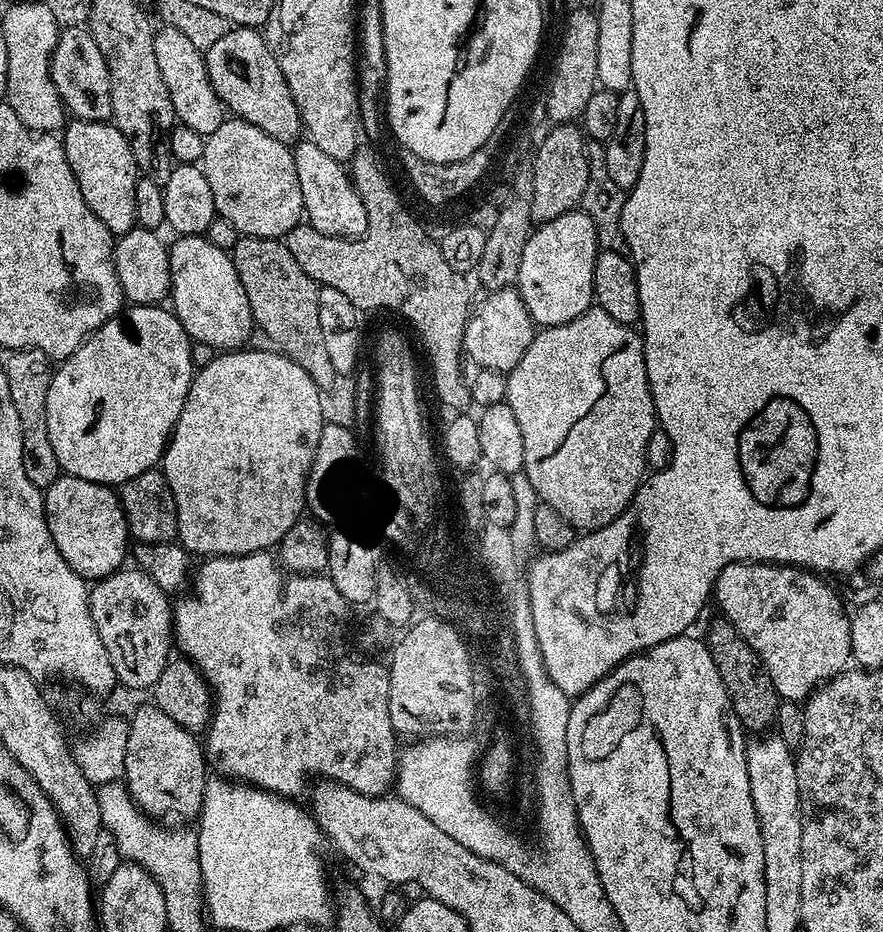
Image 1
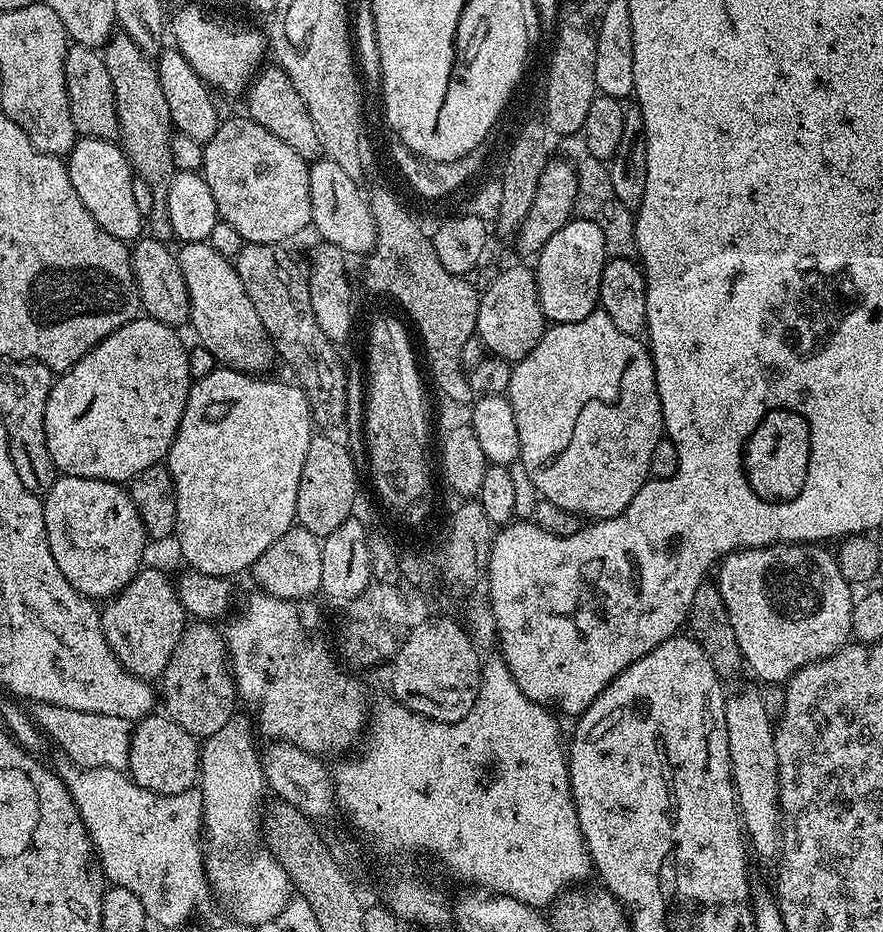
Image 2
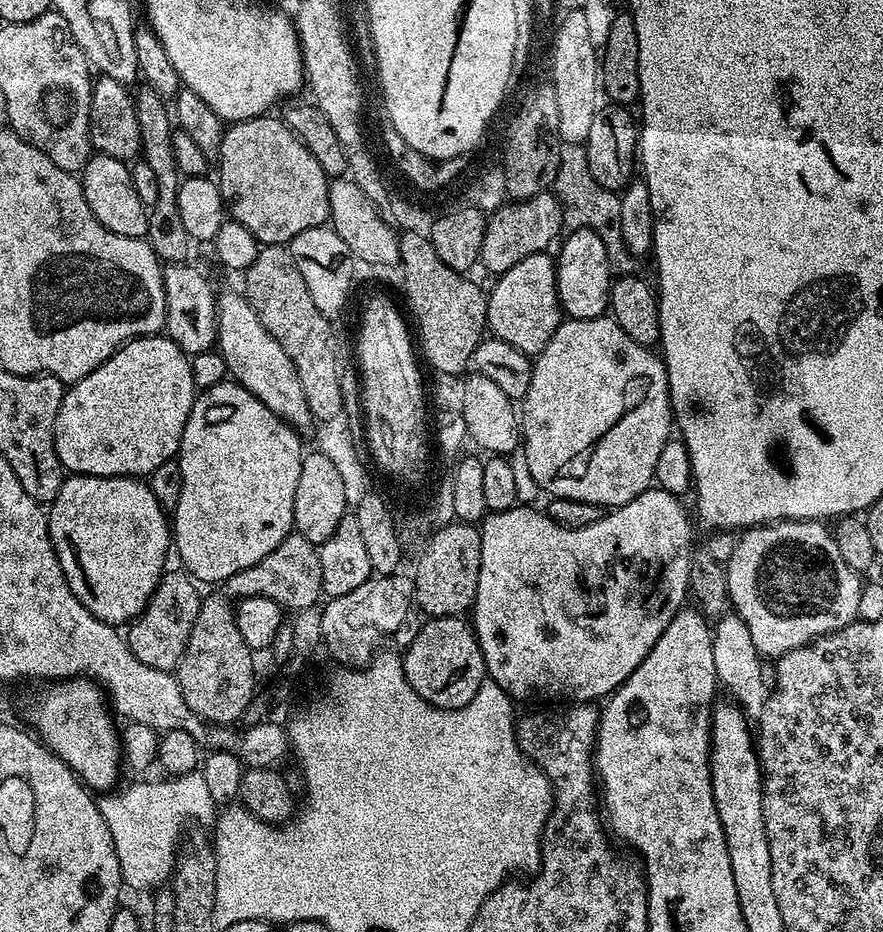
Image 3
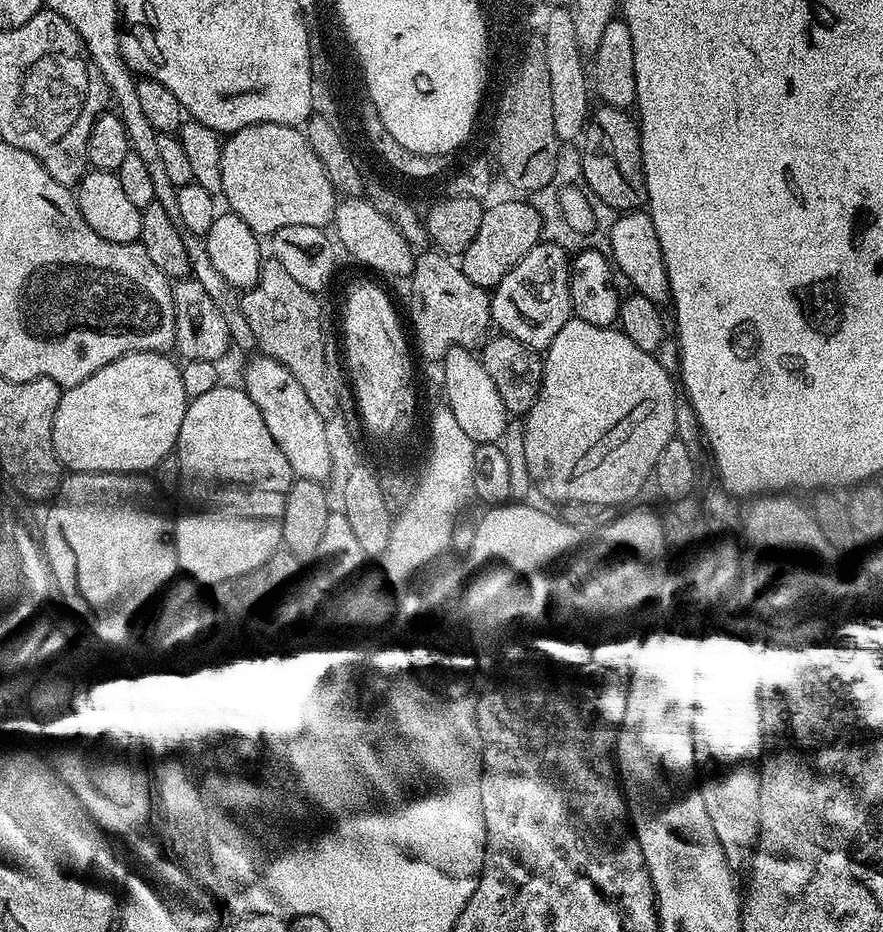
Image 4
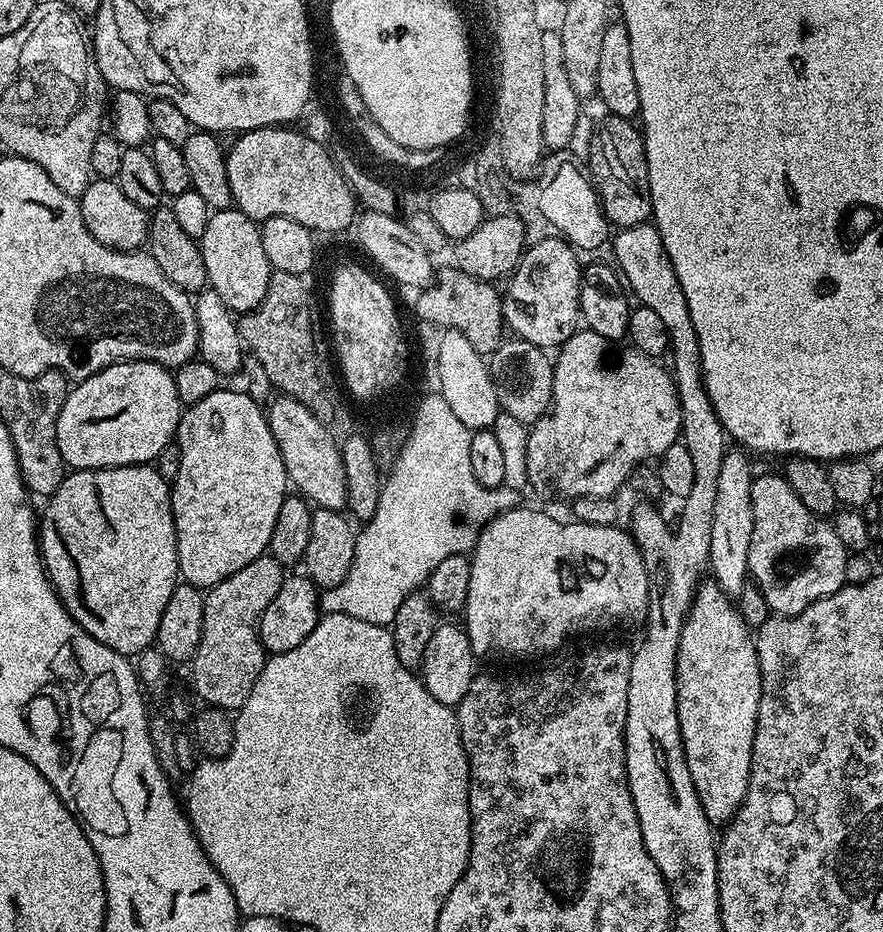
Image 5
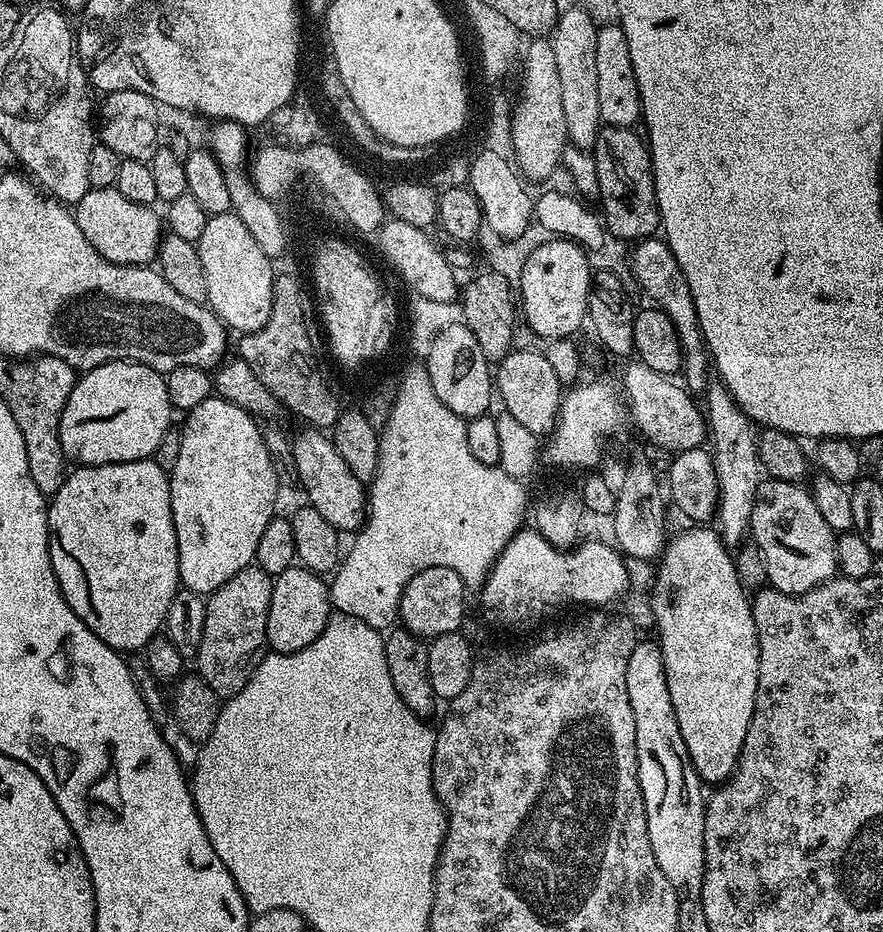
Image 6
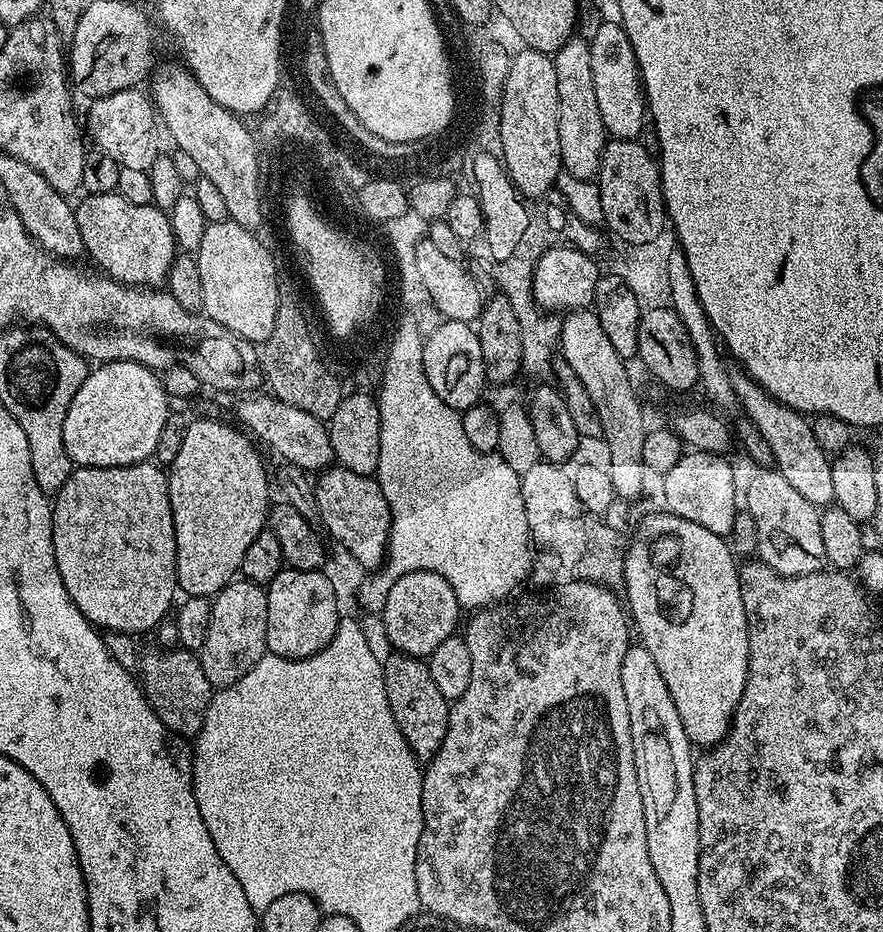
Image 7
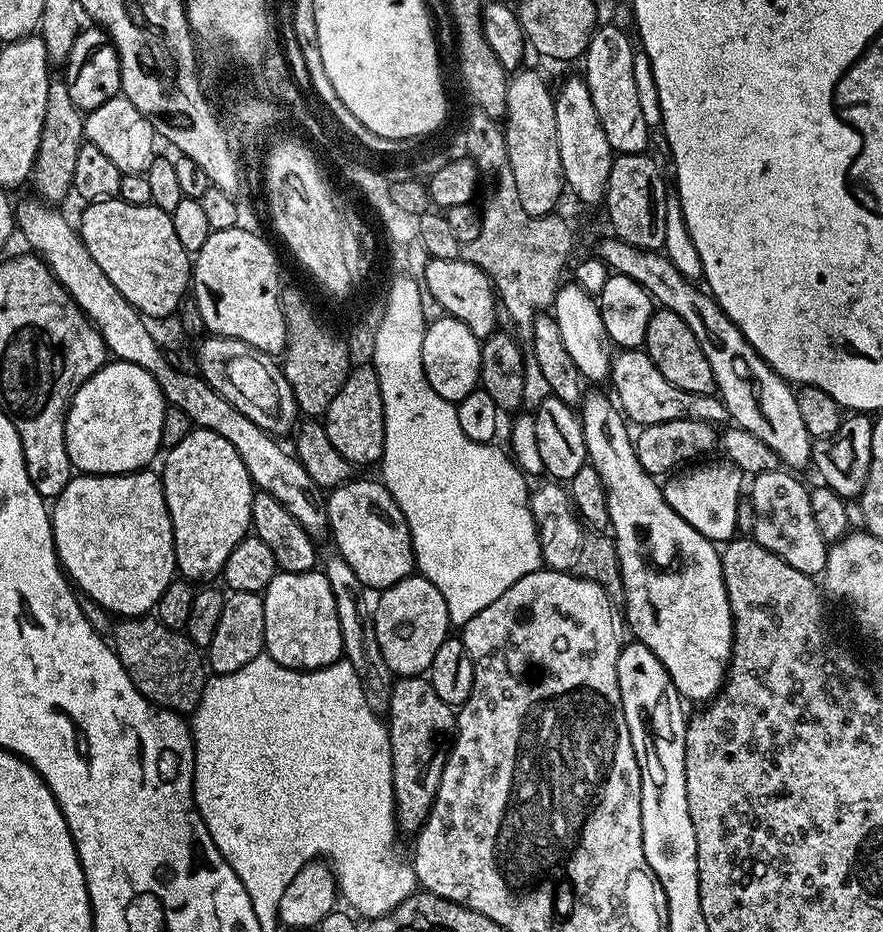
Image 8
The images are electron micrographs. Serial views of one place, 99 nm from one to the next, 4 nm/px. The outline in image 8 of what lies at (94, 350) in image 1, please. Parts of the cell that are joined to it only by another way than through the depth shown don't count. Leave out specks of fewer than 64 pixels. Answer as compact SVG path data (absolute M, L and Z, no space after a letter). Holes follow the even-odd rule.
M113 359L111 362L99 368L93 376L78 390L78 394L74 394L72 405L68 408L68 414L64 418L64 433L66 434L66 450L68 457L72 463L73 469L77 473L87 474L89 476L117 476L123 472L139 472L147 469L148 464L156 456L156 451L161 451L162 445L160 439L162 438L162 401L164 395L158 386L158 382L154 382L154 378L150 374L146 374L146 370L142 370L142 366L134 366L125 360Z

